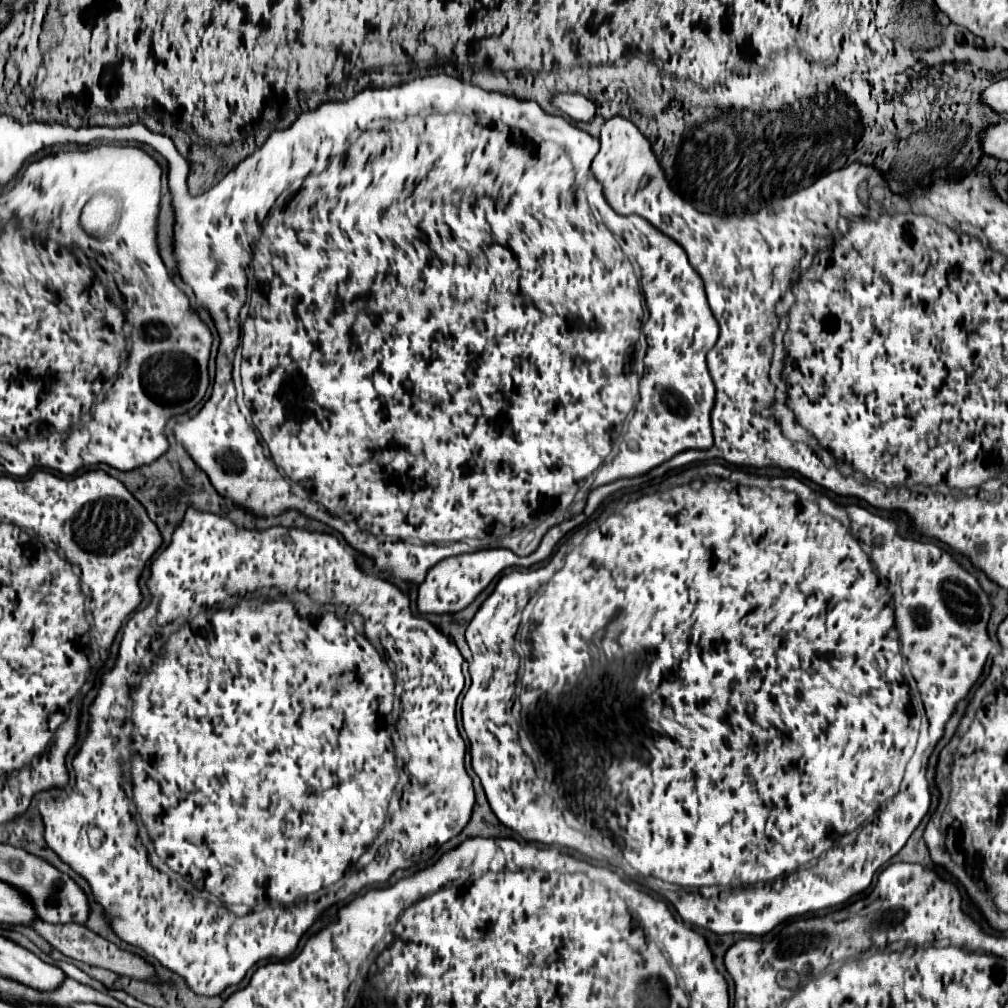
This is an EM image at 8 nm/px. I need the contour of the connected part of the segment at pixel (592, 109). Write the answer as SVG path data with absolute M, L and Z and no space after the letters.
M560 93L554 97L554 105L566 113L568 117L572 117L574 121L592 121L594 113L596 113L596 105L594 101L576 95L576 93Z

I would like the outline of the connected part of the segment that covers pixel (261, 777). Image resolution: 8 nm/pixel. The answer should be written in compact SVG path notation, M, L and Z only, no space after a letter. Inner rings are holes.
M188 509L188 511L186 511L186 517L184 517L184 521L182 521L182 523L180 523L180 525L178 525L178 527L176 527L176 531L174 531L174 537L172 537L172 543L170 543L170 545L168 545L168 547L166 547L166 551L164 551L164 553L160 553L160 557L158 557L158 559L156 559L156 561L152 561L152 567L150 567L150 569L152 569L152 577L150 577L150 581L148 581L148 589L150 589L150 593L152 593L152 605L148 605L148 607L146 607L146 609L142 609L142 610L138 610L138 611L137 611L137 612L136 612L136 613L135 613L135 614L134 614L134 615L133 615L133 617L132 617L132 618L131 618L131 619L130 619L130 620L129 620L129 621L128 621L128 622L127 622L127 623L126 623L126 625L125 625L125 626L124 626L124 627L123 627L123 628L122 628L122 633L123 633L123 635L122 635L122 640L121 640L121 643L120 643L120 648L119 648L119 653L118 653L118 657L117 657L117 660L116 660L116 663L115 663L115 665L114 665L114 667L113 667L113 668L112 668L112 669L111 669L111 670L110 670L110 671L109 671L109 672L107 672L107 673L105 673L105 674L104 674L104 675L103 675L103 677L102 677L102 680L101 680L101 686L100 686L100 689L99 689L99 691L98 691L98 693L97 693L97 695L96 695L96 697L95 697L95 699L94 699L94 702L93 702L93 703L92 703L92 705L91 705L91 706L90 706L90 708L89 708L89 715L90 715L90 719L89 719L89 730L88 730L88 734L87 734L87 737L86 737L86 738L85 738L85 740L84 740L84 742L83 742L83 743L82 743L82 745L81 745L81 748L80 748L80 750L79 750L79 752L78 752L78 755L76 755L76 757L74 757L74 769L76 769L76 785L74 785L74 789L72 789L72 793L70 793L70 795L68 795L68 797L66 797L66 799L64 799L64 801L60 801L60 803L54 803L54 805L52 805L52 803L46 803L46 805L42 805L42 807L40 807L40 813L42 813L42 819L44 819L44 825L46 825L46 833L44 833L44 837L46 837L46 843L48 843L48 847L50 847L50 849L52 849L52 851L54 851L54 853L58 853L58 855L60 855L60 857L62 857L62 861L64 861L64 863L68 863L68 865L70 865L70 867L72 867L72 869L74 869L74 871L76 871L76 873L80 873L80 875L82 875L82 877L86 877L86 879L88 879L88 883L90 883L90 887L92 887L92 891L94 891L94 897L96 897L96 901L98 901L98 903L100 903L100 905L102 905L102 907L104 907L104 909L106 909L106 913L108 913L108 917L110 917L110 921L112 921L112 927L114 927L114 931L116 931L116 933L118 933L118 935L120 935L120 939L122 939L122 941L126 941L126 943L130 943L130 945L134 945L134 947L140 947L140 949L144 949L144 953L146 953L146 955L150 955L150 957L154 957L154 959L156 959L156 961L160 961L160 965L164 965L164 967L168 967L168 969L172 969L172 971L174 971L174 973L178 973L178 975L182 975L182 977L184 977L184 979L186 979L186 981L188 981L188 985L190 985L190 987L192 987L192 991L194 991L194 993L198 993L198 995L218 995L218 993L222 993L222 991L224 991L224 989L226 989L226 987L228 987L228 985L236 985L236 983L240 983L240 981L242 981L242 977L244 977L244 975L246 975L246 971L248 971L248 969L250 969L250 967L252 967L252 965L254 965L254 963L258 963L258 961L260 961L260 959L268 959L268 957L276 957L276 959L286 959L286 957L290 957L290 955L292 955L292 953L294 953L294 951L296 951L296 947L298 947L298 941L300 941L300 937L302 937L302 935L304 935L304 933L306 933L306 931L308 931L308 927L310 927L310 925L312 925L312 923L314 923L314 919L316 919L316 917L318 917L318 915L320 915L320 913L322 913L322 911L324 911L324 909L326 909L326 907L328 907L328 905L334 905L334 904L337 904L337 903L340 903L340 902L342 902L342 901L344 901L344 900L346 900L346 899L348 899L348 898L350 898L350 897L351 897L351 896L354 896L354 895L357 895L357 894L358 894L358 893L359 893L359 891L360 891L360 890L361 890L361 889L362 889L362 888L364 888L364 887L365 887L365 886L369 886L369 885L372 885L372 884L373 884L373 885L375 885L375 884L379 884L379 883L380 883L380 881L386 881L386 879L388 879L388 877L390 877L390 873L394 873L394 871L396 871L396 869L408 869L408 867L412 867L412 865L414 865L414 861L416 861L416 859L418 859L418 857L420 857L420 859L430 859L430 857L432 857L432 855L434 855L434 851L436 851L436 847L438 847L438 845L444 845L444 843L446 843L446 841L450 841L450 839L452 839L452 837L456 837L456 835L458 835L458 833L460 833L460 831L462 831L462 829L464 829L464 825L466 825L466 823L468 823L468 819L470 819L470 815L472 815L472 805L474 805L474 791L472 791L472 787L470 787L470 783L472 783L472 779L470 779L470 775L468 775L468 773L466 773L466 769L465 769L465 767L466 767L466 765L464 765L464 753L466 753L466 743L464 743L464 739L462 739L462 737L460 737L460 733L458 733L458 727L456 727L456 699L458 699L458 695L460 695L460 691L462 691L462 690L463 690L463 689L464 689L464 675L463 675L463 673L462 673L462 665L463 665L463 663L464 663L464 657L462 657L462 655L460 655L460 651L458 651L458 647L456 647L456 645L454 645L454 643L452 643L452 641L450 641L450 639L448 639L448 637L446 637L446 635L442 635L442 633L440 633L440 631L438 631L438 629L436 629L436 627L434 627L434 625L432 625L432 623L428 623L428 621L426 621L426 619L425 619L425 618L424 618L424 617L423 617L423 616L421 616L421 615L417 615L417 616L416 616L416 615L414 615L414 614L413 614L413 613L412 613L412 612L411 612L411 610L410 610L410 601L408 601L408 597L406 597L406 595L404 595L404 593L402 593L402 591L400 591L400 589L398 589L398 587L394 587L394 585L392 585L392 583L388 583L388 581L386 581L386 579L380 579L380 577L366 577L366 575L364 575L364 573L362 573L362 571L360 571L360 569L358 569L358 565L356 565L356 561L354 561L354 557L352 557L352 555L350 555L350 553L348 553L348 551L346 551L346 549L344 549L344 547L342 547L342 545L340 545L340 543L338 543L338 539L336 539L336 537L334 537L334 535L328 535L328 533L316 533L316 531L306 531L306 529L296 529L296 527L290 527L290 529L288 529L288 527L270 527L270 529L264 529L264 531L248 531L248 529L242 529L242 527L236 527L236 525L234 525L234 523L232 523L232 521L230 521L230 519L224 519L224 517L218 517L218 515L212 515L212 513L198 513L198 511L194 511L194 509ZM230 573L232 573L232 575L234 575L234 577L236 577L236 583L234 583L234 587L236 587L236 589L228 589L228 593L230 593L230 595L240 595L240 597L242 597L242 599L238 599L238 601L234 601L234 603L232 603L232 605L206 605L206 603L210 603L210 599L214 599L214 597L220 597L220 595L224 595L224 583L228 583L228 585L232 585L232 581L230 581ZM328 589L332 589L332 595L334 595L334 609L332 609L332 605L328 605L328 603L330 603L330 599L332 599L332 597L330 597L330 593L328 593ZM290 593L306 593L306 595L308 595L308 597L310 597L310 599L314 599L314 601L318 601L318 599L322 599L322 601L324 601L324 605L328 605L328 607L320 607L320 609L296 609L296 607L294 607L294 603L290 603L290 601L268 601L268 599L284 599L284 597L286 597L286 595L290 595ZM348 607L350 607L350 613L352 613L352 611L358 611L358 613L360 613L360 617L362 617L362 619L364 619L364 625L362 625L362 633L358 633L358 631L356 631L356 629L354 629L354 625L352 625L352 623L350 623L350 621L346 621L346 619L342 619L342 617L340 617L340 615L338 615L338 613L340 613L340 611L346 611L346 613L348 613ZM164 633L170 633L170 639L168 639L168 641L166 641L166 645L164 645L164 647L162 647L162 651L160 651L160 653L158 653L158 657L156 657L156 659L154 659L154 663L152 663L152 667L150 667L150 669L148 669L148 671L146 671L146 675L144 675L144 679L142 679L142 683L140 683L140 687L138 687L138 691L134 691L134 693L132 693L132 701L134 701L134 711L132 711L132 717L130 717L130 719L132 719L132 723L134 723L134 729L132 729L132 745L130 745L130 747L132 747L132 751L134 751L134 753L136 753L136 757L134 757L134 759L132 759L132 763L134 763L134 801L136 801L136 805L138 805L138 811L140 811L140 815L142 815L142 819L144 819L144 825L146 825L146 829L147 829L147 832L148 832L148 835L149 835L149 837L152 837L152 841L154 841L154 842L153 842L153 845L154 845L154 851L155 851L155 853L158 853L158 855L160 855L160 857L164 857L164 861L166 861L166 863L168 863L168 865L170 865L170 867L172 867L172 869L174 869L174 871L176 871L176 873L182 873L182 875L186 875L186 877L188 877L188 879L190 879L190 881L194 881L194 877L198 877L198 879L200 879L200 881L204 881L204 877L206 877L206 889L208 889L208 891L212 891L212 893L214 893L214 895L218 895L218 897L220 897L220 899L222 899L222 901L224 901L224 903L244 903L244 905L250 905L250 907L256 907L256 905L258 905L258 903L264 903L264 905L266 905L266 907L264 907L264 909L262 909L262 911L254 911L254 913L252 913L252 915L246 915L246 917L238 917L238 915L235 915L235 914L234 914L234 913L233 913L233 912L232 912L232 911L228 911L228 910L226 910L226 909L225 909L225 910L223 910L223 911L222 911L222 912L221 912L221 913L219 913L219 912L218 912L218 914L217 914L217 915L216 915L216 916L215 916L215 917L212 917L212 911L210 911L210 909L208 909L208 905L210 905L210 903L208 903L208 901L206 901L206 899L202 899L202 897L198 897L198 895L190 895L190 893L186 893L186 889L184 889L184 887L180 887L180 885L178 885L178 881L176 881L176 879L174 879L174 877L172 877L172 875L168 875L168 873L164 873L164 871L160 871L160 869L158 869L158 867L154 867L154 865L150 865L150 859L148 859L148 851L146 851L146 847L144 847L144 843L142 843L142 839L140 839L140 835L139 835L139 825L138 825L138 822L137 822L137 819L136 819L136 814L137 814L137 811L136 811L136 810L137 810L137 809L136 809L136 805L134 805L134 803L132 803L132 801L130 801L130 799L128 799L128 795L126 795L126 793L124 793L124 789L123 789L123 783L124 783L124 778L125 778L125 773L124 773L124 772L125 772L125 770L126 770L126 769L127 769L127 767L126 767L126 766L127 766L127 765L125 765L125 763L124 763L124 764L122 764L122 763L120 763L120 762L119 762L119 761L118 761L118 760L117 760L117 759L116 759L116 757L118 757L118 749L116 749L116 743L117 743L117 741L118 741L118 737L119 737L119 736L121 736L121 735L122 735L122 734L123 734L123 732L124 732L124 730L125 730L125 728L126 728L126 724L125 724L125 720L126 720L126 718L127 718L127 715L128 715L128 713L129 713L129 712L130 712L130 710L131 710L131 709L130 709L130 708L131 708L131 705L132 705L132 701L131 701L131 697L130 697L130 693L129 693L129 692L130 692L130 691L131 691L131 687L130 687L130 682L131 682L131 680L133 680L133 678L134 678L134 677L135 677L135 676L136 676L136 675L137 675L137 673L138 673L138 672L139 672L139 670L140 670L140 669L141 669L141 666L142 666L142 662L141 662L141 661L142 661L142 658L143 658L143 657L144 657L144 656L145 656L145 655L146 655L146 654L149 654L149 653L151 653L151 652L152 652L152 651L151 651L151 648L150 648L150 643L151 643L151 642L146 642L146 641L150 641L150 640L151 640L151 639L154 639L154 638L155 638L155 637L160 637L160 635L164 635ZM374 645L380 645L380 647L382 647L382 649L384 649L384 653L386 653L386 655L388 655L388 659L390 659L390 661L392 661L392 663L394 663L394 665L396 665L396 673L394 673L394 675L392 675L392 673L390 673L390 667L388 667L388 663L386 663L386 661L384 661L384 659L382 659L382 657L380 657L380 653L378 653L378 651L376 651L376 649L374 649ZM394 677L396 677L396 683L398 683L398 681L400 681L400 685L402 685L402 689L404 689L404 691L402 691L402 703L400 703L400 717L398 717L398 721L396 721L396 729L398 729L398 731L400 731L400 735L402 735L402 739L404 739L404 741L406 741L406 745L408 745L408 749L410 749L410 753L408 753L408 757L406 757L406 759L404 759L404 769L406 769L406 771L408 771L408 775L410 775L410 783L406 783L406 785L404 785L404 791L402 791L402 797L400 797L400 811L396 811L396 813L394 813L394 815L392 815L392 817L390 817L390 823L392 823L392 825L390 825L390 837L388 837L388 839L386 839L386 843L384 843L384 845L382 845L382 847L380 847L380 849L378 849L378 855L380 855L380 853L382 853L382 855L386 855L386 858L384 858L384 857L383 857L383 856L380 856L380 857L378 857L378 859L377 859L377 856L376 856L376 858L375 858L375 859L374 859L374 860L373 860L373 861L372 861L372 862L370 862L370 863L369 863L369 864L368 864L368 865L366 865L366 866L365 866L365 867L361 867L361 868L356 868L356 869L353 869L353 870L351 870L351 871L350 871L350 872L349 872L349 871L347 871L347 872L346 872L346 869L348 869L348 867L350 867L350 865L352 865L352 863L354 863L354 861L358 861L358 857L360 857L360 855L362 855L362 853L364 853L364 851L366 851L366 849L368 849L368 847L370 847L370 845L372 845L372 841L374 841L374 837L376 837L376 835L378 835L378 831L380 831L380 827L382 827L382 825L384 825L384 821L386 821L386 809L388 809L388 801L390 801L390 795L392 795L392 789L394 789L394 785L396 785L396 781L398 781L398 773L396 773L396 765L394 765L394 747L392 747L392 739L390 739L390 729L388 729L388 725L390 725L390 721L388 721L388 719L390 719L390 713L392 713L392 701L394 701ZM202 869L206 869L206 875L202 875L202 873L198 873L198 871L202 871ZM322 887L328 887L328 888L326 888L326 890L327 890L327 891L326 891L326 896L328 896L328 897L320 897L320 899L318 899L318 901L316 901L316 903L308 903L308 905L302 905L302 902L301 902L301 903L300 903L300 901L306 901L306 897L308 897L308 895L310 895L310 893L316 893L316 891L320 891L320 889L322 889Z

